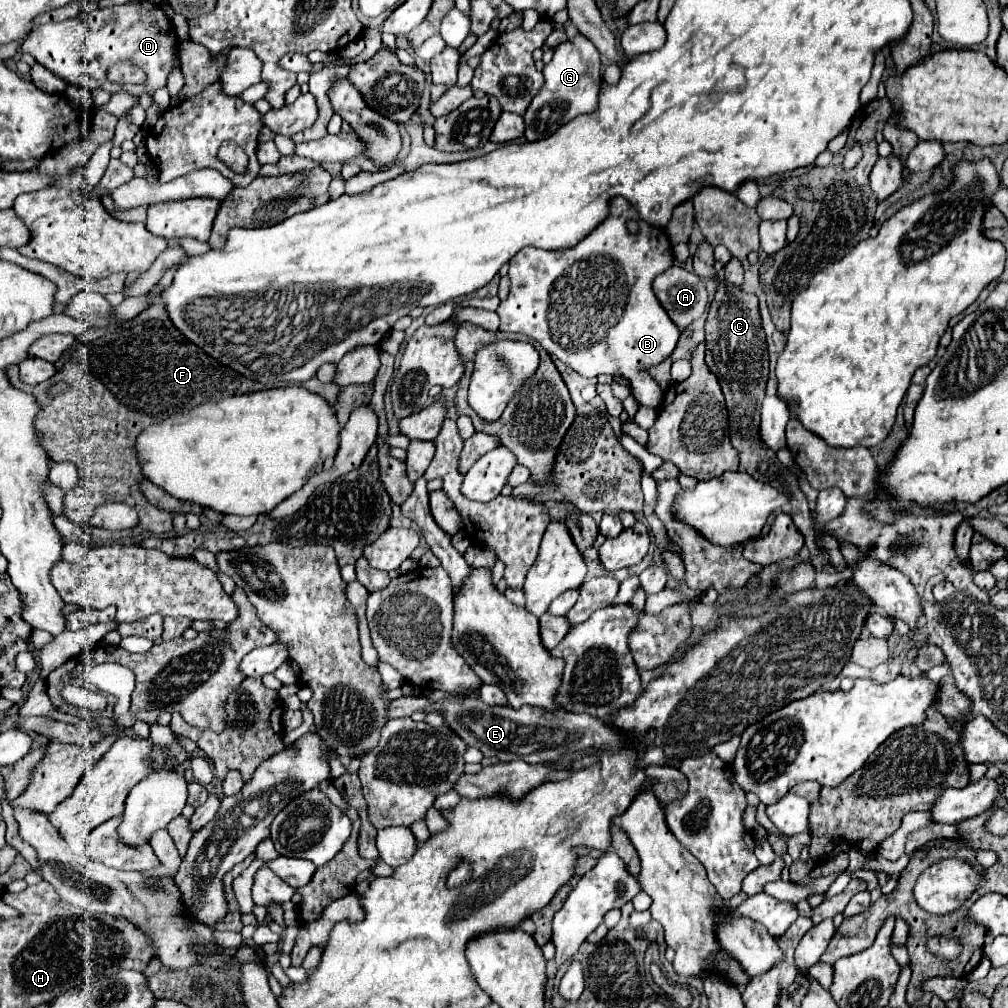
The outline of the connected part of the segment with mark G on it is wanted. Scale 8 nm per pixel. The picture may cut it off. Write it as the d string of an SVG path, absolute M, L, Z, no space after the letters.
M578 32L572 40L556 46L554 58L550 64L544 66L546 84L542 86L540 94L528 106L524 120L526 120L526 140L542 140L552 136L560 126L576 118L578 114L590 114L598 108L598 94L600 94L600 80L602 80L602 62L600 52L588 36Z

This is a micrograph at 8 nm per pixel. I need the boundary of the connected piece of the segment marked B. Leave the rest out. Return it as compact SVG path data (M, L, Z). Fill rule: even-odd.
M614 196L608 202L608 208L610 212L606 220L600 222L596 230L592 230L576 246L564 250L524 248L510 260L510 294L496 310L500 316L500 330L524 334L540 342L540 346L550 356L556 356L580 376L596 378L598 374L620 374L630 380L632 396L642 406L658 408L664 394L650 378L648 368L658 366L672 354L680 332L656 300L652 292L652 280L674 264L672 244L666 230L644 222L626 198ZM628 220L638 222L636 234L626 228Z

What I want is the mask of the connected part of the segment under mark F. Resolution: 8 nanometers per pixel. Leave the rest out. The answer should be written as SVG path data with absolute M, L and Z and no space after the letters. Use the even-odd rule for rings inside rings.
M154 302L136 318L120 324L114 336L108 334L94 344L80 344L50 382L34 386L20 382L16 364L6 368L6 372L18 390L34 394L42 404L42 412L36 416L36 428L44 434L42 442L48 456L52 460L70 460L78 468L78 486L64 494L64 516L80 524L88 522L98 506L122 502L138 512L138 526L130 530L132 536L166 534L172 530L176 516L170 510L150 504L140 492L144 474L134 448L138 434L174 412L210 400L218 402L238 394L240 388L244 388L244 392L254 390L254 384L246 380L242 384L238 372L222 366L182 336L172 324L164 302ZM54 382L68 382L68 392L56 398L48 396L48 388Z

